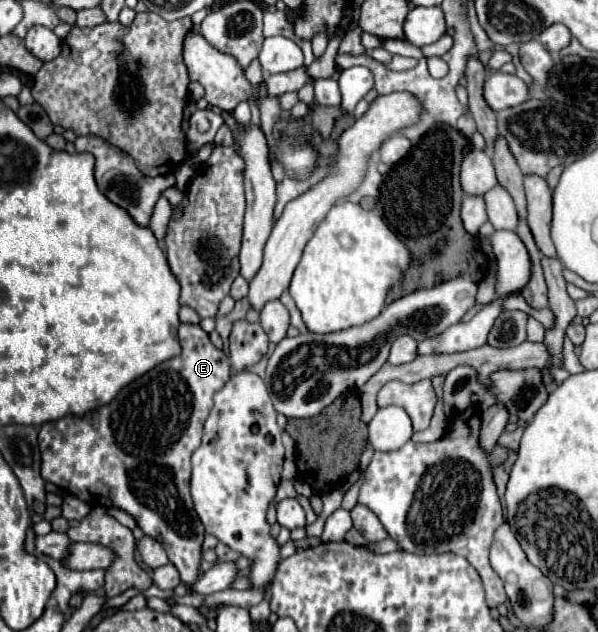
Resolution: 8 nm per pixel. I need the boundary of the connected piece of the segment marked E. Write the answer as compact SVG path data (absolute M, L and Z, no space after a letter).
M181 325L179 343L183 345L179 357L163 361L137 381L123 387L109 405L103 405L85 417L63 417L41 425L39 449L43 459L41 477L45 481L67 489L91 507L117 507L133 515L143 533L163 545L169 561L177 567L181 581L189 589L199 575L201 543L205 535L189 495L191 455L201 445L203 423L213 409L213 395L229 381L231 369L225 353L213 347L209 335L199 325Z

